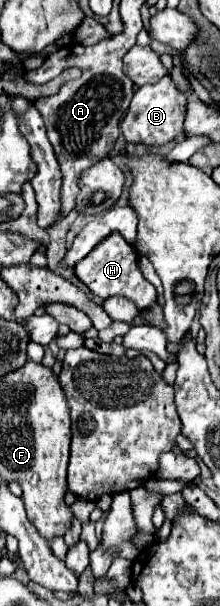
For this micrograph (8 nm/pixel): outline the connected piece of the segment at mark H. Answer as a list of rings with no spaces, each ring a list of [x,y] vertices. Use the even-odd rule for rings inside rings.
[[[113,233],[111,237],[103,239],[85,259],[81,259],[75,265],[75,273],[99,299],[121,295],[121,297],[131,299],[137,305],[137,309],[147,309],[149,305],[157,301],[155,287],[139,271],[135,249],[127,241],[123,241],[119,233]]]

